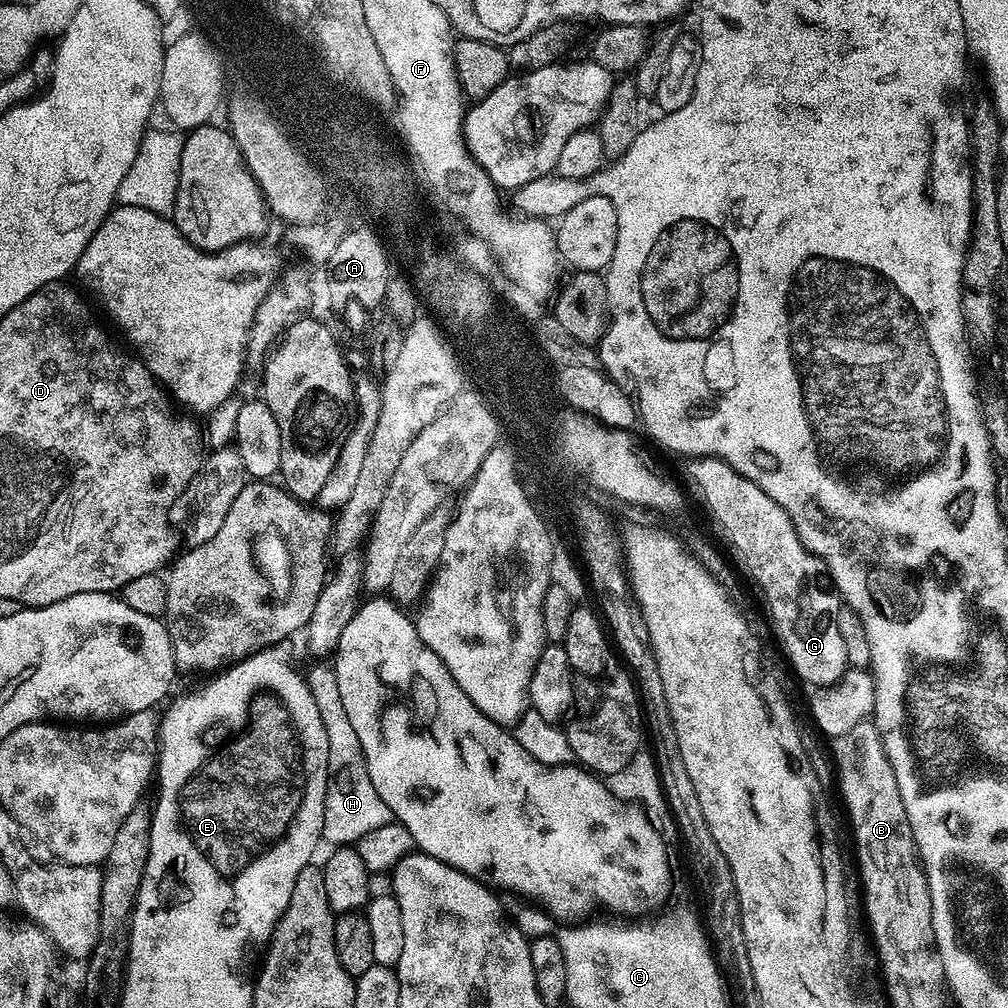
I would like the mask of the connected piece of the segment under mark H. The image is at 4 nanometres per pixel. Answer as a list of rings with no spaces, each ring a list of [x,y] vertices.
[[[324,662],[315,664],[318,665],[306,672],[306,679],[314,706],[318,708],[318,718],[326,728],[328,743],[328,785],[320,835],[327,843],[329,840],[329,845],[352,846],[370,830],[378,830],[380,826],[393,823],[394,817],[390,806],[386,806],[386,802],[378,798],[378,790],[374,790],[358,734],[354,734],[354,726],[350,726],[350,718],[346,718],[346,710],[342,707],[335,667],[328,665],[327,668]]]

